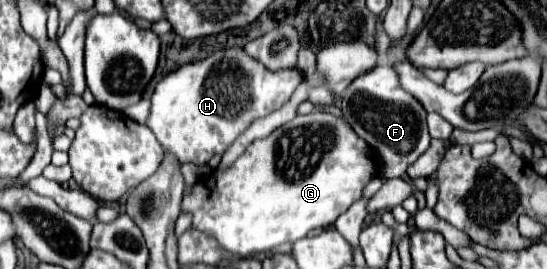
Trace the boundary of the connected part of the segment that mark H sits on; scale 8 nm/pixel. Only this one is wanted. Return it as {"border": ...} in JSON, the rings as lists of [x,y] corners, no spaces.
{"border":[[[242,48],[220,50],[200,62],[184,64],[182,68],[170,72],[156,84],[146,126],[154,132],[162,150],[166,154],[172,154],[180,164],[184,162],[206,164],[212,158],[212,154],[222,154],[238,138],[238,134],[244,132],[244,128],[252,120],[268,116],[272,110],[278,110],[292,96],[298,84],[300,84],[300,72],[296,68],[272,72],[266,70],[260,62],[246,58]]]}

